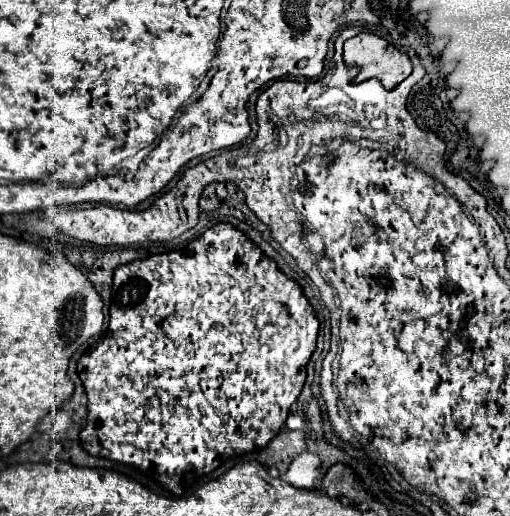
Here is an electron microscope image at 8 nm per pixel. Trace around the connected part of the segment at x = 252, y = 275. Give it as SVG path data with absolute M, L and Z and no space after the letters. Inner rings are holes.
M215 224L197 240L189 242L183 250L163 252L163 254L149 256L145 260L135 260L119 266L113 276L113 300L109 312L111 318L109 318L107 332L77 362L77 374L89 398L87 426L79 434L81 448L91 456L109 458L133 466L147 476L157 476L159 484L171 494L185 492L197 476L209 474L215 468L219 468L225 462L225 452L227 458L235 458L235 456L261 450L271 442L275 432L279 432L281 426L285 424L289 408L297 400L305 384L305 376L307 376L305 368L315 350L315 340L319 330L319 322L313 314L313 308L303 296L299 284L289 280L281 270L277 270L277 264L269 260L243 232L239 232L231 224Z

